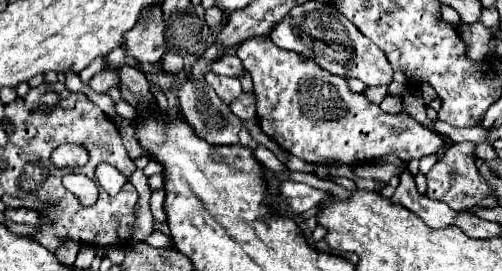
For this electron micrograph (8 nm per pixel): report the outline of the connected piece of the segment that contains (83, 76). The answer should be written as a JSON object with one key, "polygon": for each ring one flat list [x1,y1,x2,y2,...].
{"polygon":[[104,56,104,58,96,58,96,60,94,60,90,66,80,72,79,77,85,85,89,84,90,79,95,74,103,70,102,66,104,65,104,60,106,60,106,56]]}

